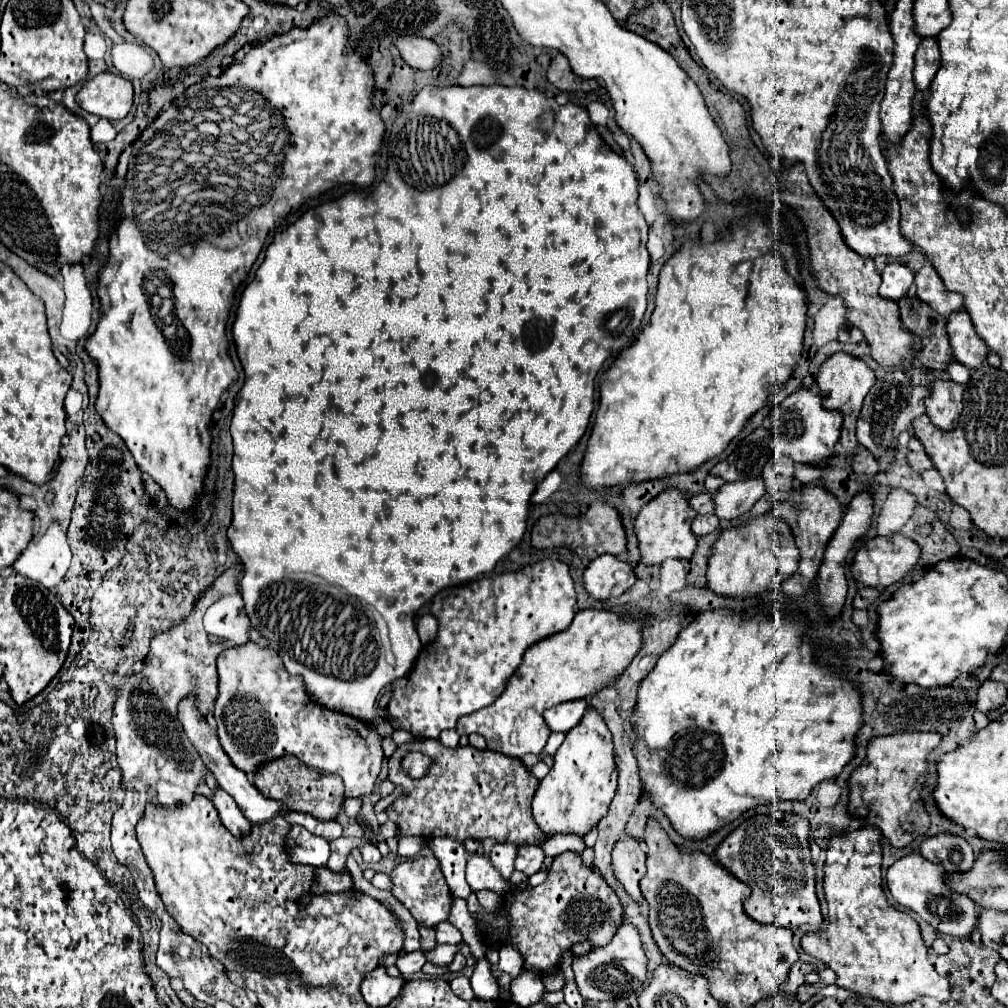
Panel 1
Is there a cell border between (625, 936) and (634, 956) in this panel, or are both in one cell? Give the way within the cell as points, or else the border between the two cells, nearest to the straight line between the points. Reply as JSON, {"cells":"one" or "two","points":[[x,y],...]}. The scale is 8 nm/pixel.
{"cells":"one","points":[[632,946]]}

